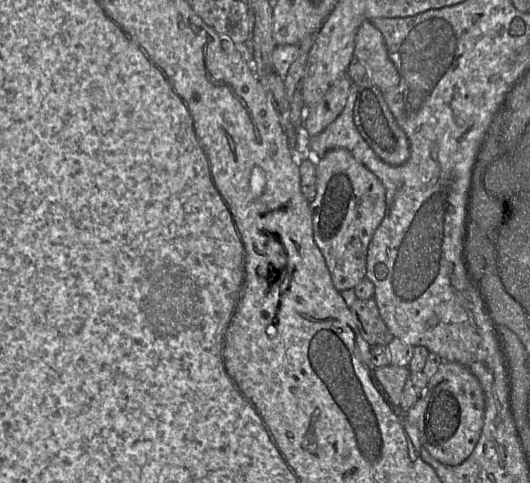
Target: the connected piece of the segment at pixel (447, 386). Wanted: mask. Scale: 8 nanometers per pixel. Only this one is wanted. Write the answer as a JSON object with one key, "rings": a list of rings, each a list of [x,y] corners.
{"rings":[[[442,361],[418,401],[403,412],[416,427],[422,447],[442,464],[457,466],[471,455],[478,442],[484,407],[484,393],[475,375],[459,363]]]}

